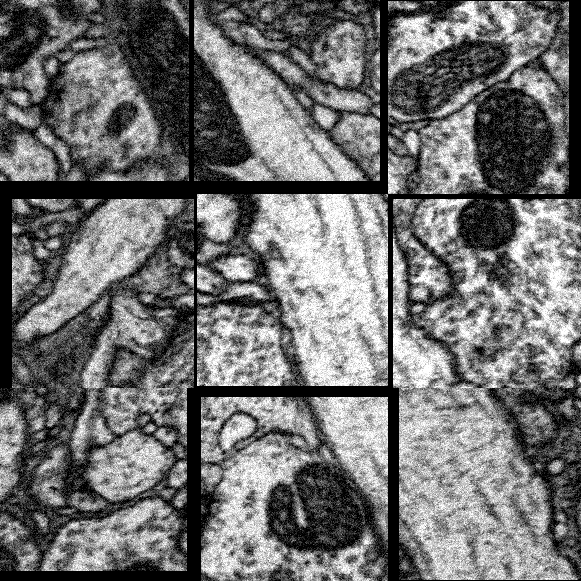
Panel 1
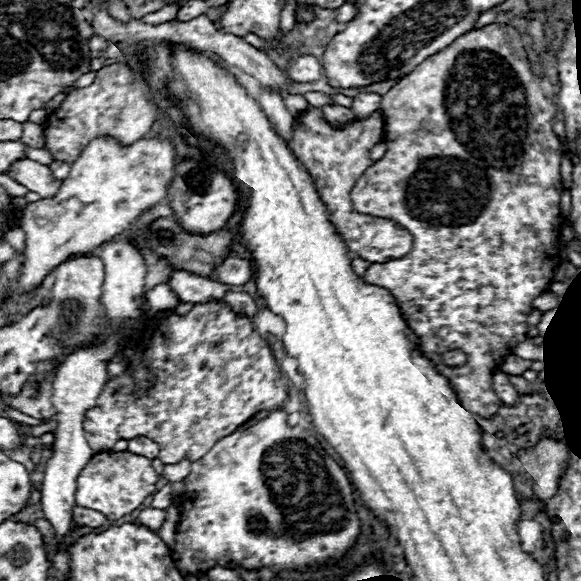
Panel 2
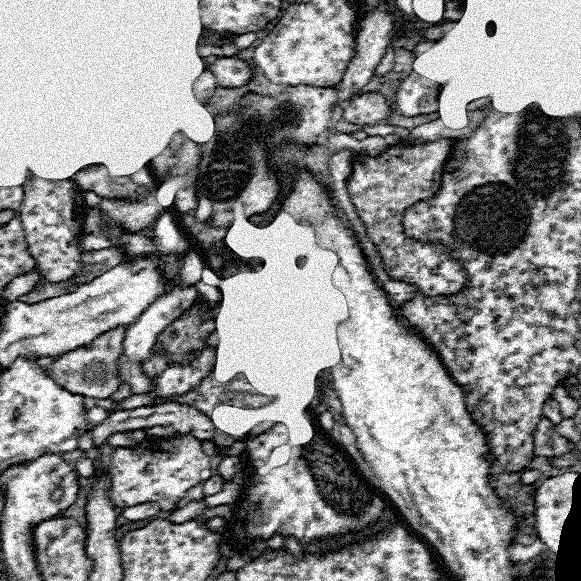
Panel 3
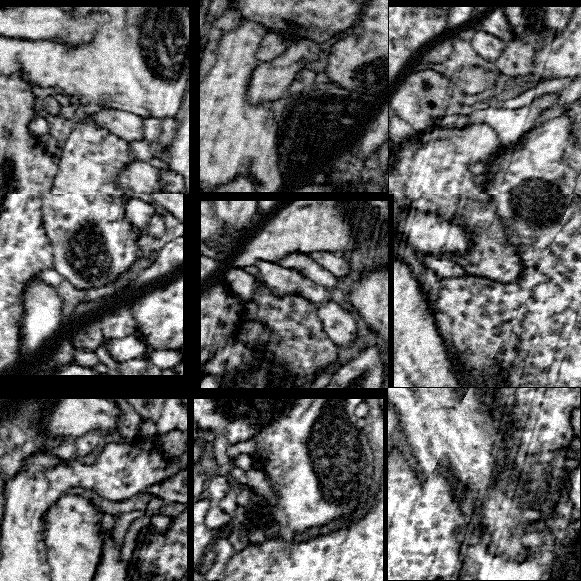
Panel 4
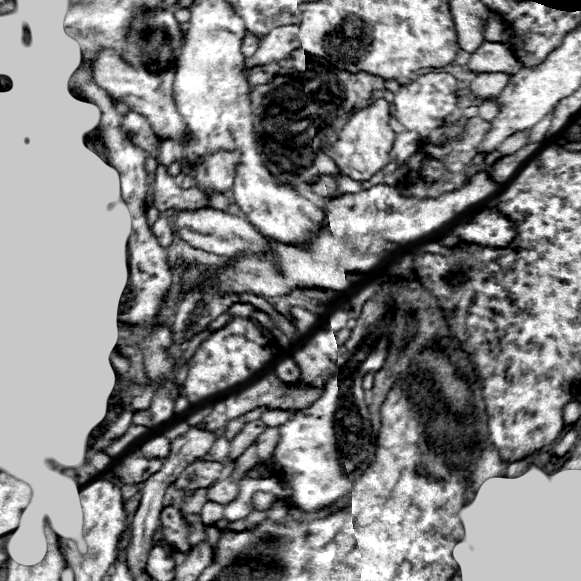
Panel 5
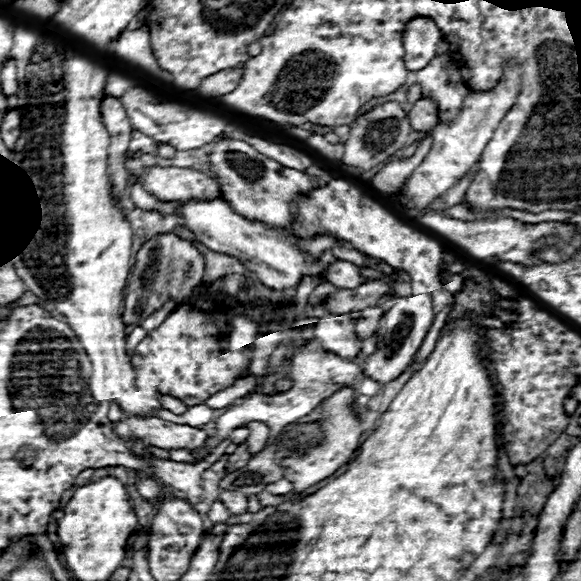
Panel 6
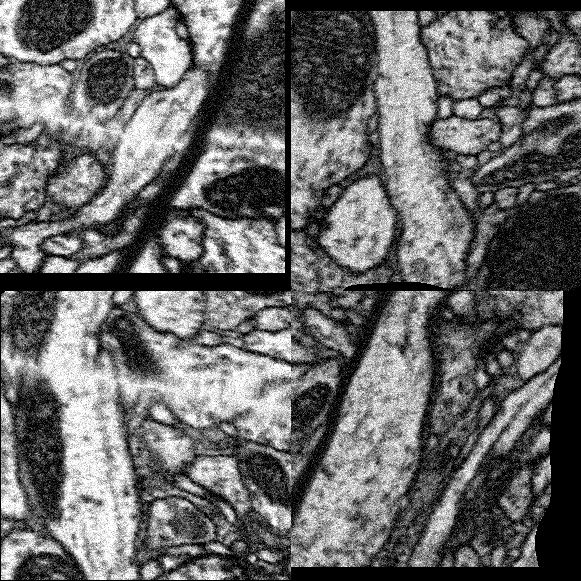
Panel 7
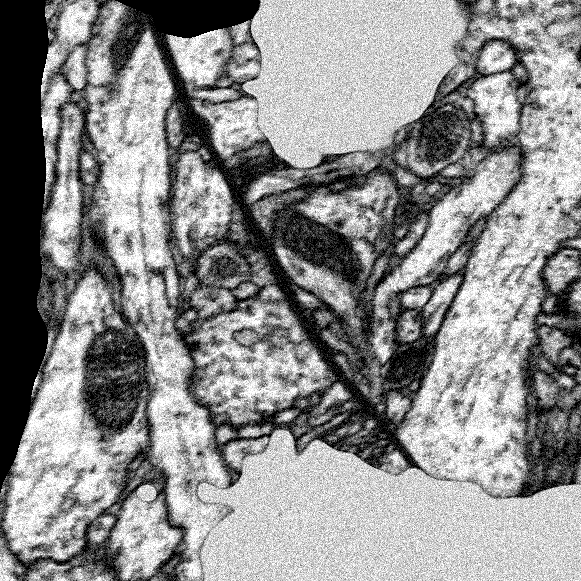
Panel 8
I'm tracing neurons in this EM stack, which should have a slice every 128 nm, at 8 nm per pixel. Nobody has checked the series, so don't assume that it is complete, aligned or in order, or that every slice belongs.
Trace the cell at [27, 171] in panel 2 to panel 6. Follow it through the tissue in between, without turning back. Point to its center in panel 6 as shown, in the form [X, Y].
[216, 222]

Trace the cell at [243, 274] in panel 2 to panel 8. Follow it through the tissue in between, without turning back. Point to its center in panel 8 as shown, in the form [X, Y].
[411, 299]

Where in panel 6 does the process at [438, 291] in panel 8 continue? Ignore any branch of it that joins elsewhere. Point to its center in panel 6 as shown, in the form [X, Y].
[405, 329]

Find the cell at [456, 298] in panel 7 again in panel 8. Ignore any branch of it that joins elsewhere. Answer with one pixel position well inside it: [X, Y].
[553, 340]

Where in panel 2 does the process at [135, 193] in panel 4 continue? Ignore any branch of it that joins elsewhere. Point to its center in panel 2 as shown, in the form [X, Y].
[0, 156]

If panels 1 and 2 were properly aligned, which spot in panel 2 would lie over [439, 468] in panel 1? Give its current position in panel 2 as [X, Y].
[411, 452]

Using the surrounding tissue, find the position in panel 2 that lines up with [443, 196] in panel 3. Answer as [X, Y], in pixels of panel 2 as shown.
[394, 166]

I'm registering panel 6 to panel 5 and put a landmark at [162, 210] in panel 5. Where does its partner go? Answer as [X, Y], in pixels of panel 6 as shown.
[113, 187]

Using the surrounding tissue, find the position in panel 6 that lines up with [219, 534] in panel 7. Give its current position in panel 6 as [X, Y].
[205, 264]

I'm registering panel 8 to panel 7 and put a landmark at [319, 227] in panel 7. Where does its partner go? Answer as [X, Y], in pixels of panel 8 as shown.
[92, 556]

